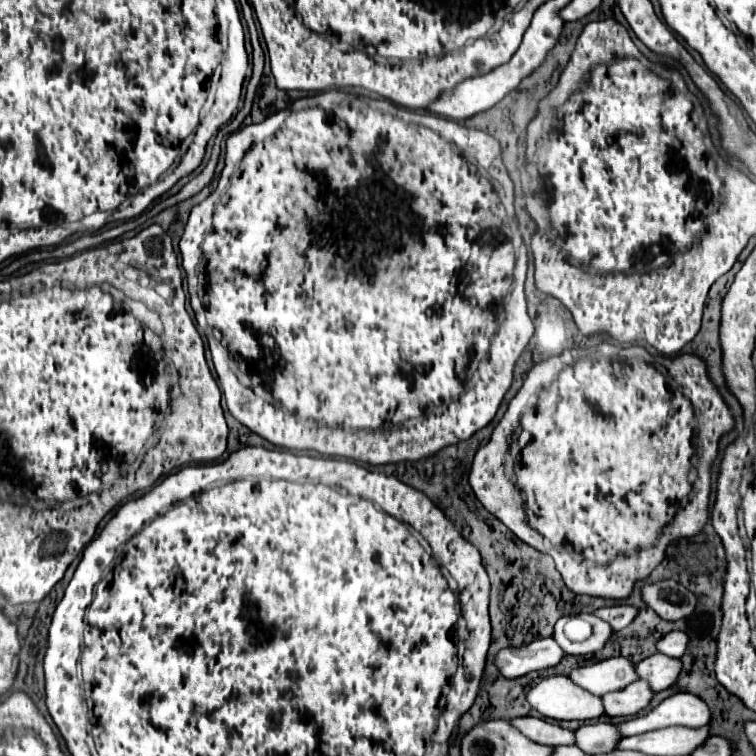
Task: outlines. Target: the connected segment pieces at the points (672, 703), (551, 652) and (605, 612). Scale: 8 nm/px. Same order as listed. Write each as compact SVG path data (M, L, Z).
M675 693L663 699L645 715L635 715L617 725L623 737L663 729L663 727L689 727L699 729L709 723L709 707L691 693Z
M535 639L523 647L505 647L495 657L495 667L507 679L523 677L531 671L555 667L565 653L553 639Z
M613 605L613 607L597 609L593 615L603 619L605 623L609 623L613 631L619 631L633 621L633 617L637 615L637 609L631 607L631 605Z

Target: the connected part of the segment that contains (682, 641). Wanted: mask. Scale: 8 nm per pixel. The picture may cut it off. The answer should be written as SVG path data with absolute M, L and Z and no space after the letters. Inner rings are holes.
M671 631L663 639L659 639L659 643L655 643L655 645L657 645L657 651L663 655L681 657L687 649L687 641L689 641L689 637L683 631Z

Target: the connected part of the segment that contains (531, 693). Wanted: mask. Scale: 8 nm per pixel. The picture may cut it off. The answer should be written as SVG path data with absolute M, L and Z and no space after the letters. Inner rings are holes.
M565 675L545 677L527 691L527 703L549 719L597 719L603 715L601 699L577 687Z

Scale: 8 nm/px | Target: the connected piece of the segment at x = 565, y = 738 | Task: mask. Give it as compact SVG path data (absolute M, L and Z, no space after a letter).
M527 715L527 717L511 719L509 723L535 743L543 743L543 745L551 745L551 747L555 747L555 745L573 745L573 731L563 729L559 725L551 725L545 719Z

